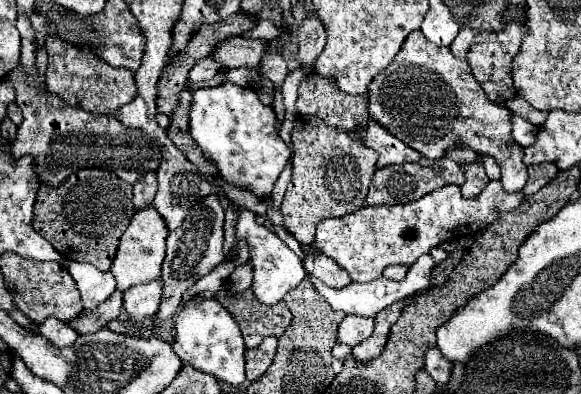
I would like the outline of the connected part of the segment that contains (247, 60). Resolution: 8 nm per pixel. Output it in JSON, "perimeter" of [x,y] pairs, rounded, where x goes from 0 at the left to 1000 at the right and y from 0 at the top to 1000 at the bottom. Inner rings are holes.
{"perimeter":[[[410,91],[372,117],[372,127],[365,132],[365,147],[379,152],[386,173],[413,173],[413,168],[441,173],[454,147],[461,117],[465,117],[461,102],[423,102]]]}

